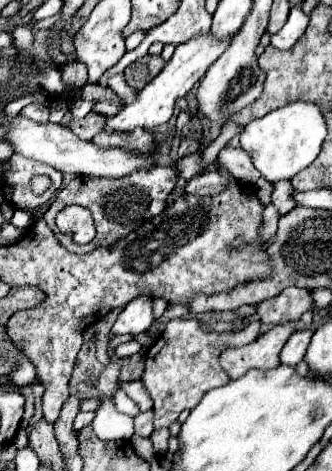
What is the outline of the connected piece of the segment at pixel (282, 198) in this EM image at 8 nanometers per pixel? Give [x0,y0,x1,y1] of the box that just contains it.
[272,180,296,216]

